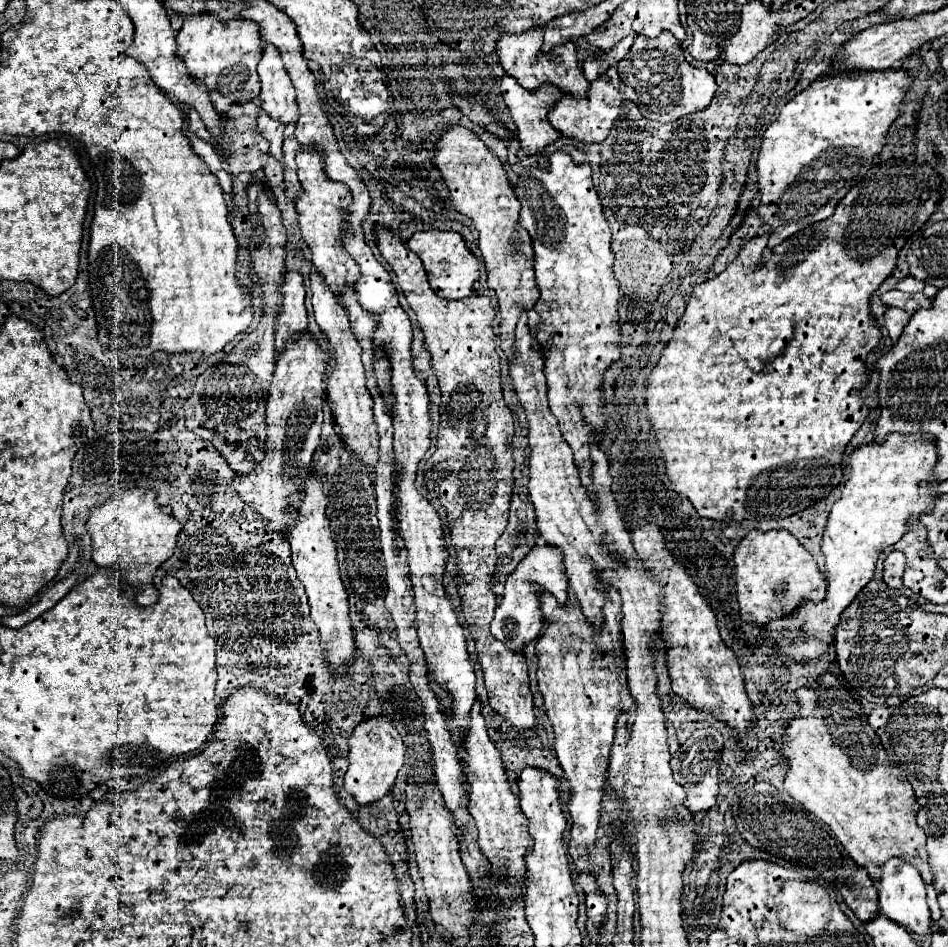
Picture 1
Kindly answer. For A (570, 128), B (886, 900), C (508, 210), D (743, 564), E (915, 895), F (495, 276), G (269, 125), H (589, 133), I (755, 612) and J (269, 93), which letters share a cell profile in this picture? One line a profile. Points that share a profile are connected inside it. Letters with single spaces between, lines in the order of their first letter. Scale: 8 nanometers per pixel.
A H
B E
C F
D I
G
J

